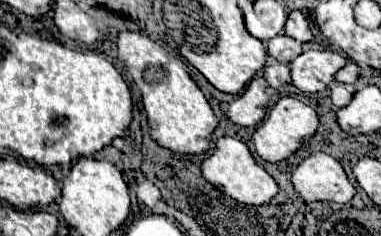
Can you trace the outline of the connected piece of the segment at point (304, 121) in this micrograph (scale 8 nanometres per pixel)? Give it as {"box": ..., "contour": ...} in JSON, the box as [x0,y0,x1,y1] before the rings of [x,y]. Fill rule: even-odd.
{"box":[253,96,319,162],"contour":[[[287,96],[287,98],[281,98],[271,108],[271,112],[267,114],[267,118],[257,126],[257,130],[253,132],[253,144],[255,144],[257,154],[265,162],[281,162],[281,160],[287,160],[305,142],[309,142],[311,136],[315,134],[317,126],[319,126],[317,112],[311,106],[303,104],[301,100]]]}

